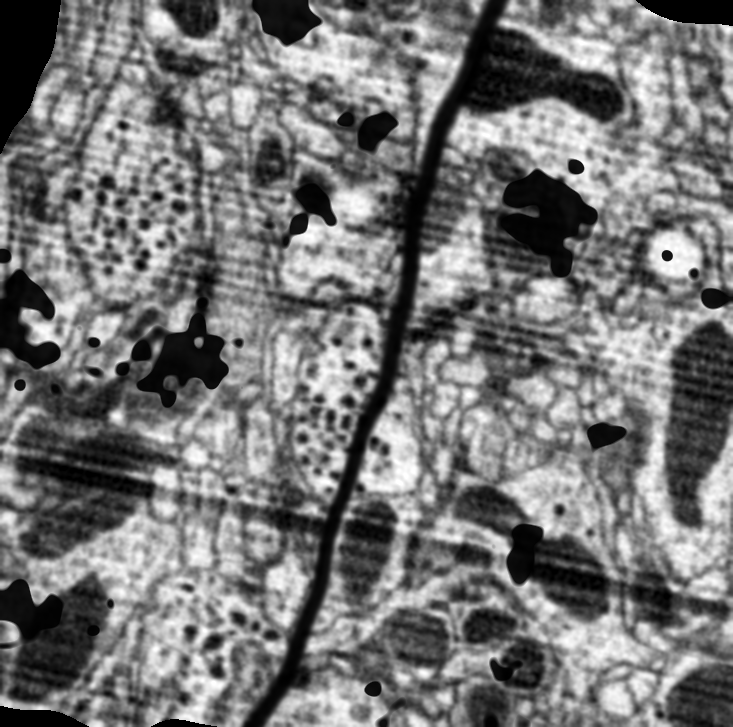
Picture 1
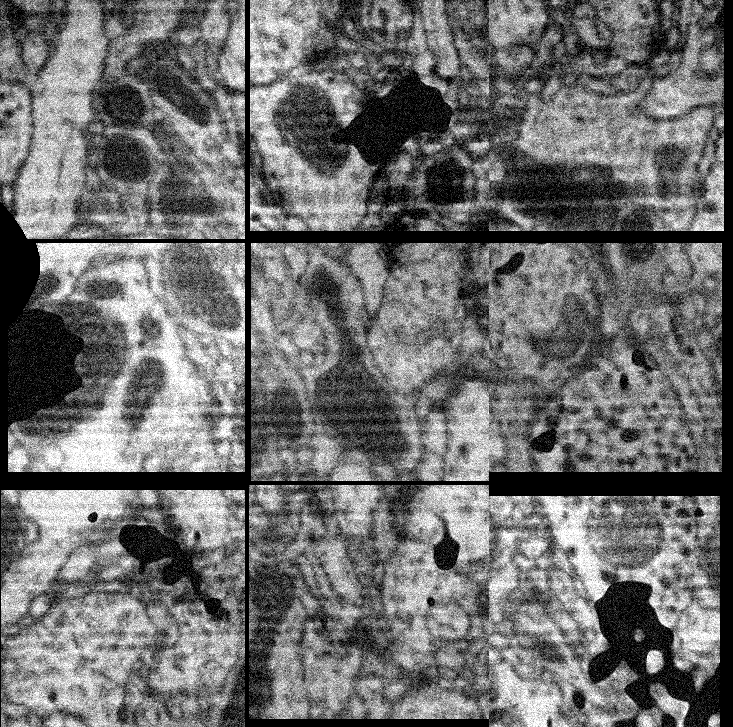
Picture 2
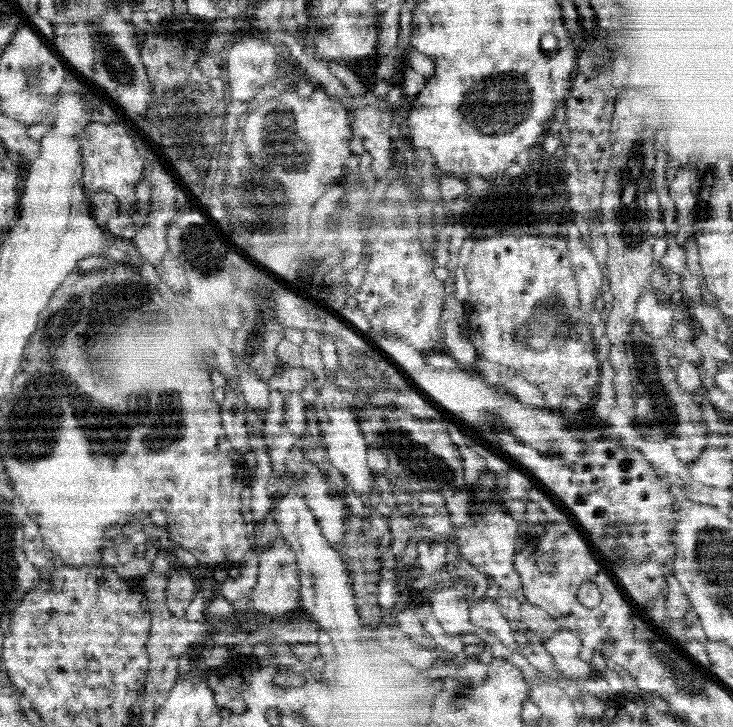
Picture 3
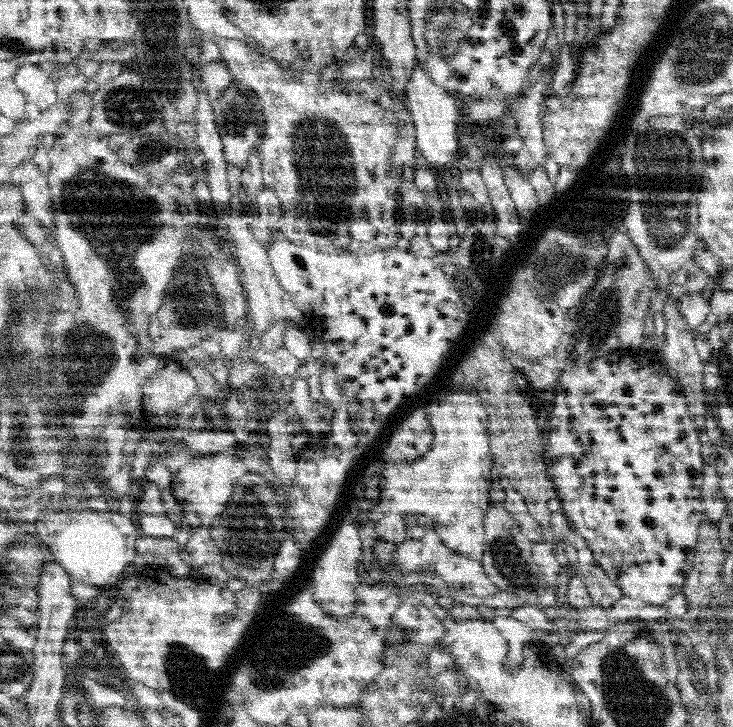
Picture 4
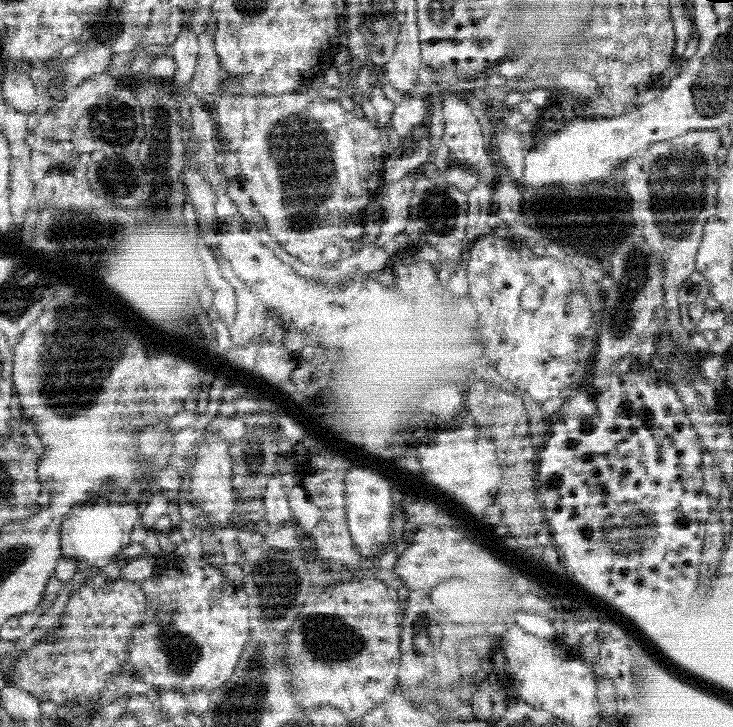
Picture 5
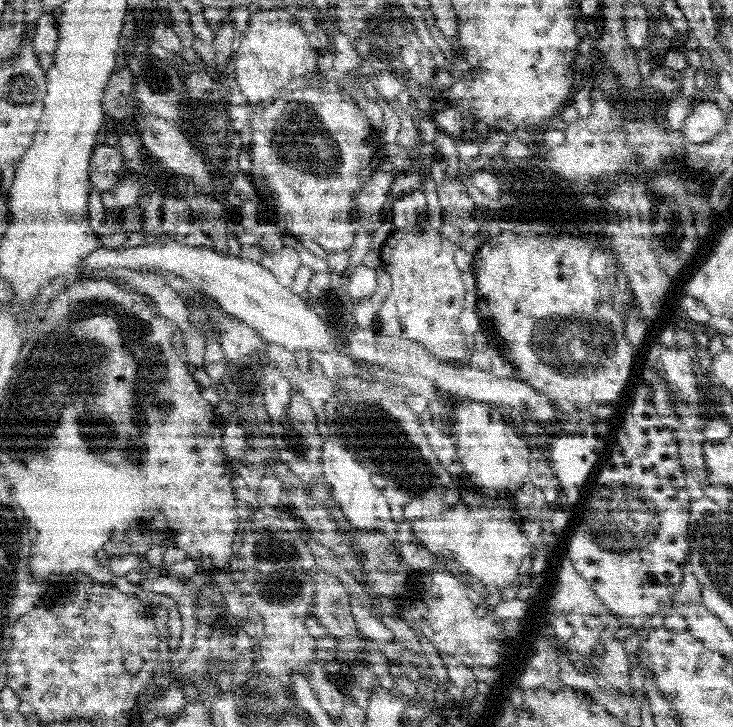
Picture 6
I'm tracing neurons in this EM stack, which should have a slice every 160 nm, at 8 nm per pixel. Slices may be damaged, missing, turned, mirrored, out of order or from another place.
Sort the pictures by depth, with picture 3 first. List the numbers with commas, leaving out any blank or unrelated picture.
3, 6, 2, 5, 4, 1

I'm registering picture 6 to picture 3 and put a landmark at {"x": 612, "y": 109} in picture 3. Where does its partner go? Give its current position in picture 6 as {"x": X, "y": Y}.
{"x": 630, "y": 114}

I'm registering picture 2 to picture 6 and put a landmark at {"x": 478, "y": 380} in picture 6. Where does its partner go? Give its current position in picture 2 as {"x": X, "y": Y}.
{"x": 473, "y": 370}

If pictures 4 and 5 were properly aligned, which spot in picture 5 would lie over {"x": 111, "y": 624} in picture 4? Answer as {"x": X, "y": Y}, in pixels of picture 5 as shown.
{"x": 107, "y": 603}

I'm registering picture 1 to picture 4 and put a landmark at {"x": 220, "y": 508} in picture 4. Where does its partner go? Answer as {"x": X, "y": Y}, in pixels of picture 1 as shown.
{"x": 541, "y": 265}

